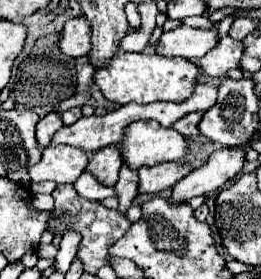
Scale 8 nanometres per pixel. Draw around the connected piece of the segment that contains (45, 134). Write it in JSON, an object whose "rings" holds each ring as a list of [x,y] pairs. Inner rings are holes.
{"rings":[[[56,112],[40,118],[40,122],[36,124],[36,140],[38,140],[38,146],[40,146],[40,148],[46,148],[46,146],[50,144],[52,136],[54,136],[62,126],[64,126],[64,122],[62,122],[60,114],[56,114]]]}

